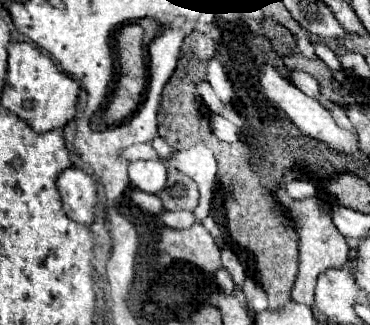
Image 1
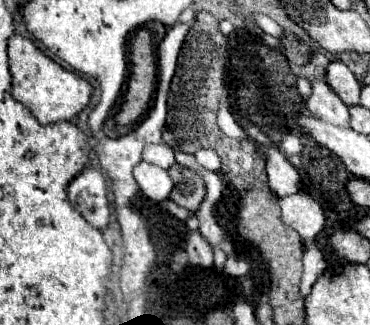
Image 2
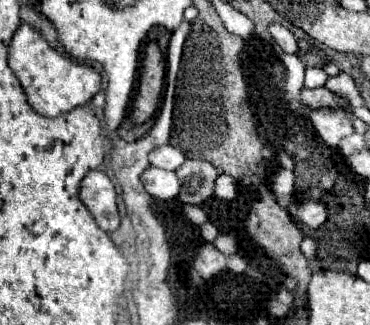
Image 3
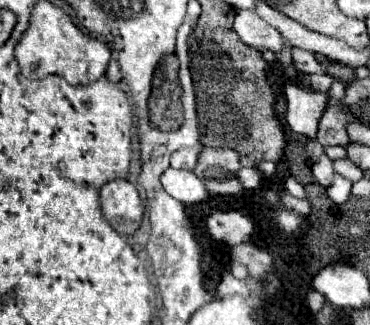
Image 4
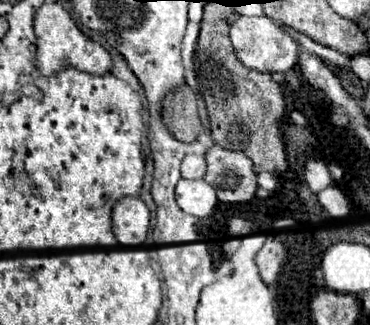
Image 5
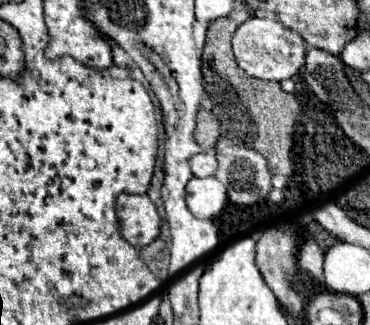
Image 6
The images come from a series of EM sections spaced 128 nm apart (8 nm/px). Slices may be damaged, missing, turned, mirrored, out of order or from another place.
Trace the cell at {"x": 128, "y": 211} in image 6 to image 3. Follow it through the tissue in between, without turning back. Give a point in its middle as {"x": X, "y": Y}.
{"x": 97, "y": 192}

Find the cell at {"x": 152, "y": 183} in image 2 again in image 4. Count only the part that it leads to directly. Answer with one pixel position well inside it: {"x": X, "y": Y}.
{"x": 181, "y": 184}

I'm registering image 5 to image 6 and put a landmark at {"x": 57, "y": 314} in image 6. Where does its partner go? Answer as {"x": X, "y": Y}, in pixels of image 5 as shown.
{"x": 49, "y": 284}

